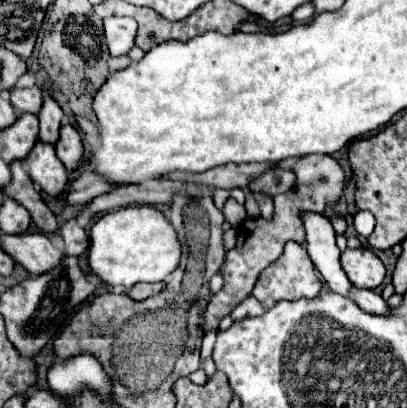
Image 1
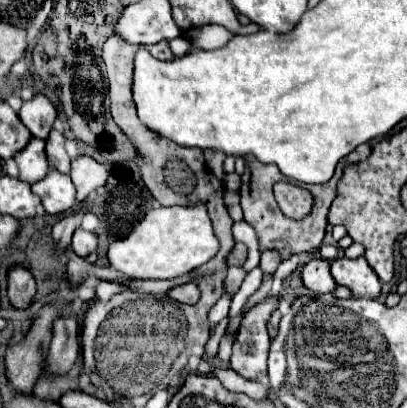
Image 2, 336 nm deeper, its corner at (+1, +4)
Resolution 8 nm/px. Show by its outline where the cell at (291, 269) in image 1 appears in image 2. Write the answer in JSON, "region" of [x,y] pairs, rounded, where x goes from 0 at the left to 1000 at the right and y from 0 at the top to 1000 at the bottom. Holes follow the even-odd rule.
{"region":[[[661,725],[597,770],[587,819],[572,838],[568,902],[602,931],[631,931],[641,912],[656,912],[661,819],[651,799],[686,735],[690,725]]]}

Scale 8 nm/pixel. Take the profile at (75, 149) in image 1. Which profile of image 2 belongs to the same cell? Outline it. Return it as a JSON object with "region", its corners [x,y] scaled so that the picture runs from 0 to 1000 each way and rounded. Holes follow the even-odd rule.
{"region":[[[189,382],[174,392],[174,441],[189,461],[189,490],[204,495],[233,461],[253,456],[263,446],[263,412],[229,392],[224,382]]]}

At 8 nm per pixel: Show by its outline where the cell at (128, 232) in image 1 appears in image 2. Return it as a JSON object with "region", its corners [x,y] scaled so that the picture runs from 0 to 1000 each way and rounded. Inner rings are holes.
{"region":[[[499,500],[459,510],[415,505],[366,515],[307,583],[278,588],[263,613],[263,637],[273,657],[332,686],[425,686],[499,652],[518,627],[528,627],[533,608],[538,593]]]}

